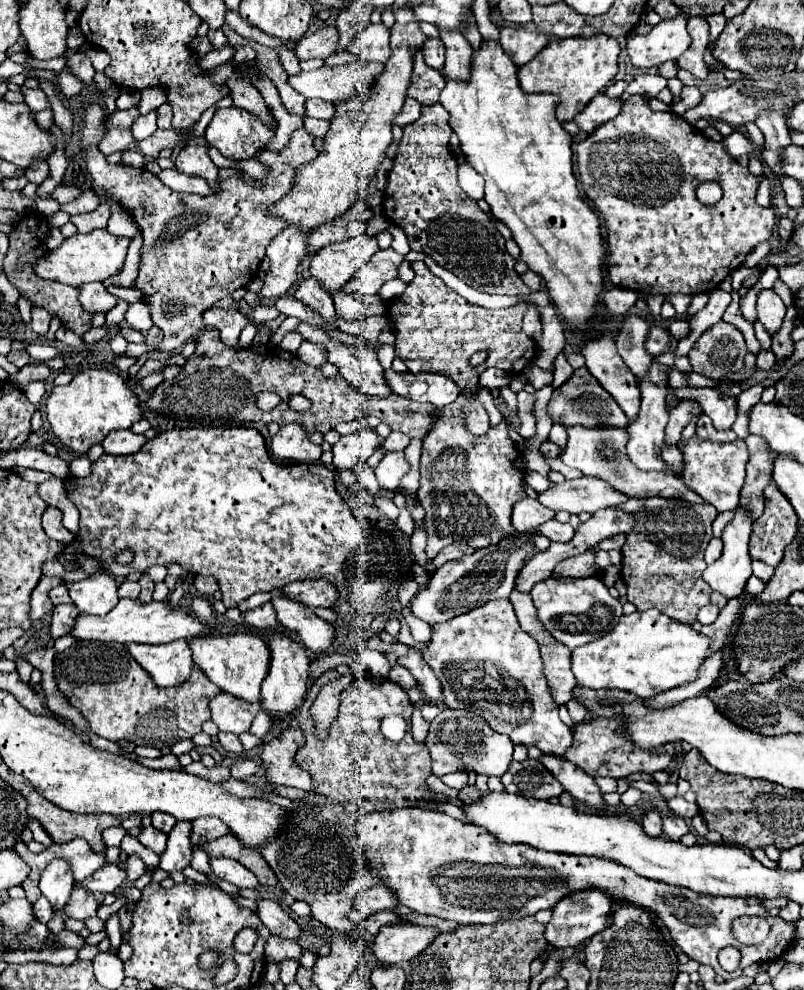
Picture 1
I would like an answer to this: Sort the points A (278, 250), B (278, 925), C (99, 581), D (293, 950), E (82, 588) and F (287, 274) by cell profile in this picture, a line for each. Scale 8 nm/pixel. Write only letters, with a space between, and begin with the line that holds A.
A F
B
C E
D

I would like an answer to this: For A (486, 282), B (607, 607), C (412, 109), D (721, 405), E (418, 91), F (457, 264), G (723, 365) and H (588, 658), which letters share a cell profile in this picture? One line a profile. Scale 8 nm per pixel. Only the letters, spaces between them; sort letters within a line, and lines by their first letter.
A F
B
C
D
E
G
H

